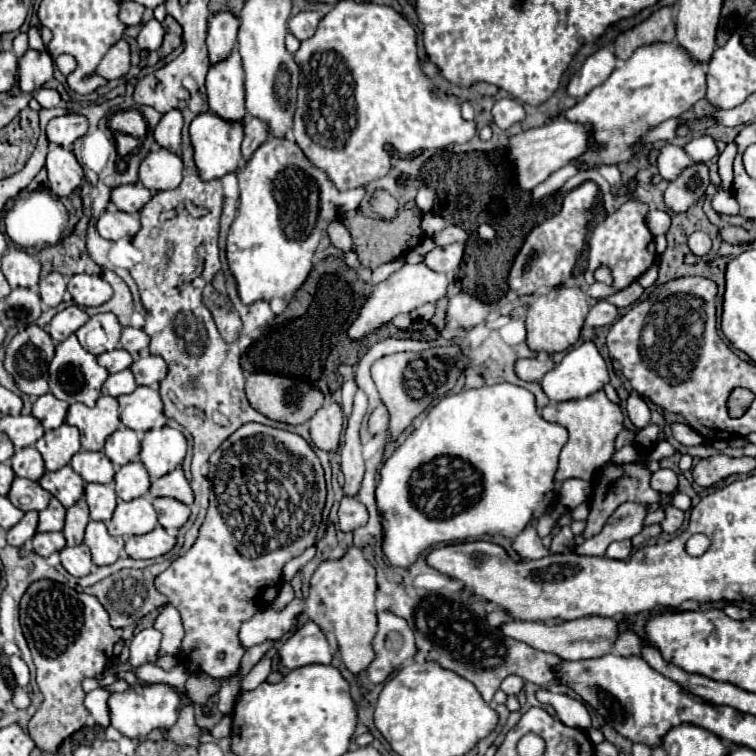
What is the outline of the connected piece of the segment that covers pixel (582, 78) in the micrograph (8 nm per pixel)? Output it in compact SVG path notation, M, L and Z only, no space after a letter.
M608 48L594 52L592 56L588 56L584 66L570 78L566 88L568 96L584 98L592 88L604 84L604 80L612 74L616 64L616 56Z

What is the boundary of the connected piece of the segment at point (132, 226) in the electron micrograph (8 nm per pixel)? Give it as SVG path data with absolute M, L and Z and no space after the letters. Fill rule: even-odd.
M104 210L98 218L96 230L106 240L120 240L126 236L134 236L140 230L140 222L136 214L120 212L120 210Z

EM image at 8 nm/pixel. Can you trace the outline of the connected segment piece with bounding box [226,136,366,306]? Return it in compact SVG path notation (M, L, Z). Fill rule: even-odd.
M270 136L254 152L254 158L250 158L250 162L246 162L246 166L240 170L238 180L240 180L240 206L238 206L238 216L230 226L226 244L226 258L230 272L236 280L238 296L246 306L260 300L264 302L270 302L274 298L288 300L300 290L300 286L308 278L314 252L320 240L324 238L328 224L338 214L358 210L366 194L366 186L338 192L326 178L326 174L322 174L322 170L310 166L310 160L302 154L302 150L294 142L274 136Z

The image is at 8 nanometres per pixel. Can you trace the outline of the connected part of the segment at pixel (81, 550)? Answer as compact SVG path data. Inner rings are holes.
M86 544L66 546L60 550L60 562L72 576L88 576L92 568L90 550Z

